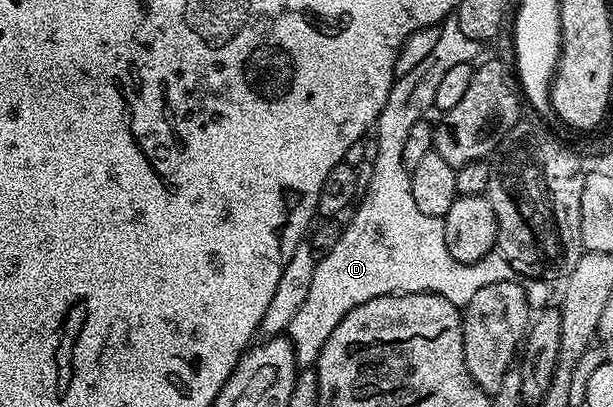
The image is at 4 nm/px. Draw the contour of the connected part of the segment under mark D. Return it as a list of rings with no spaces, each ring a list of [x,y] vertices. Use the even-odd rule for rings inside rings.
[[[454,16],[446,19],[438,27],[439,35],[431,46],[431,51],[412,68],[408,74],[400,73],[391,85],[389,100],[385,100],[385,108],[381,108],[381,116],[373,127],[376,136],[375,142],[379,147],[374,147],[373,161],[375,171],[373,180],[369,180],[369,188],[362,195],[361,201],[354,207],[350,215],[351,223],[343,226],[343,235],[333,247],[329,256],[318,259],[313,272],[313,284],[309,284],[309,296],[305,296],[305,304],[297,308],[297,316],[293,316],[289,337],[291,346],[295,350],[295,365],[299,368],[311,368],[319,361],[319,353],[329,340],[333,328],[353,312],[355,306],[365,304],[374,298],[389,296],[390,294],[440,294],[445,300],[449,300],[455,306],[466,308],[469,300],[481,292],[481,288],[489,288],[489,284],[508,281],[513,271],[503,255],[498,252],[486,254],[476,262],[462,262],[457,260],[449,252],[449,244],[445,244],[445,228],[441,218],[425,216],[417,203],[413,201],[413,188],[411,187],[411,172],[403,164],[405,156],[405,140],[409,137],[409,131],[413,124],[424,121],[423,114],[429,111],[435,104],[435,89],[441,84],[445,72],[457,64],[466,62],[474,63],[475,57],[481,50],[480,43],[469,40],[465,32],[461,32],[461,24]]]

